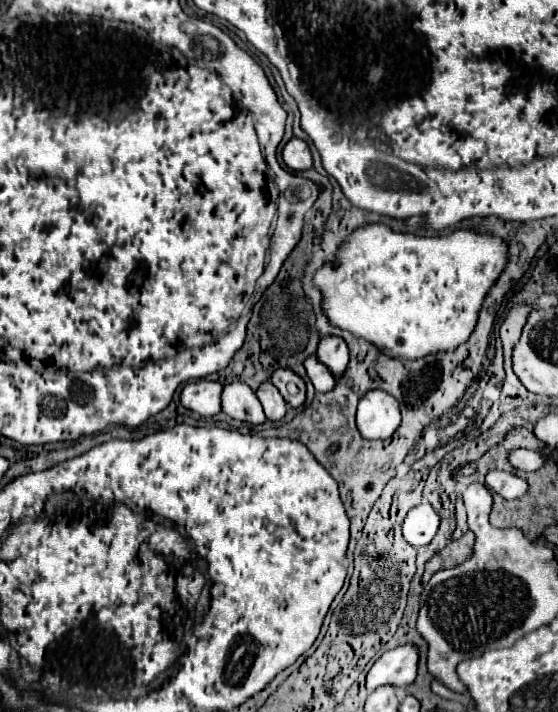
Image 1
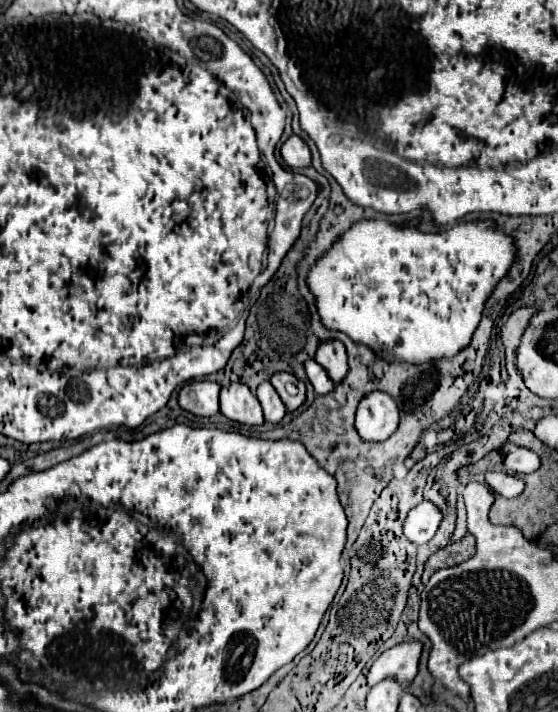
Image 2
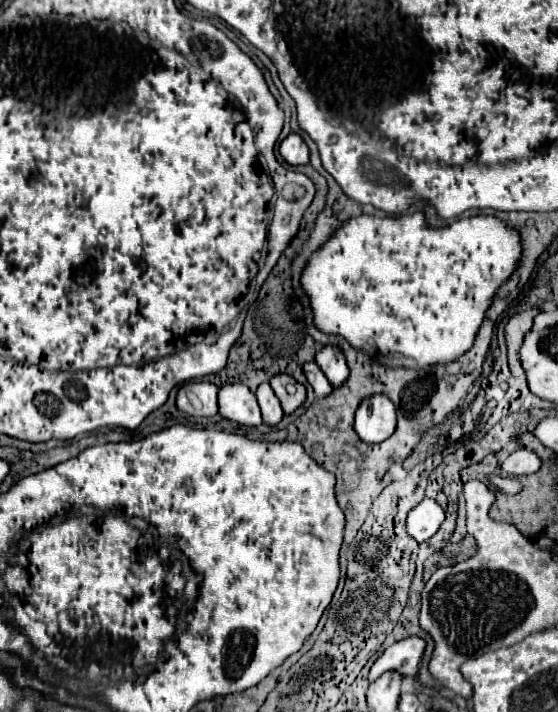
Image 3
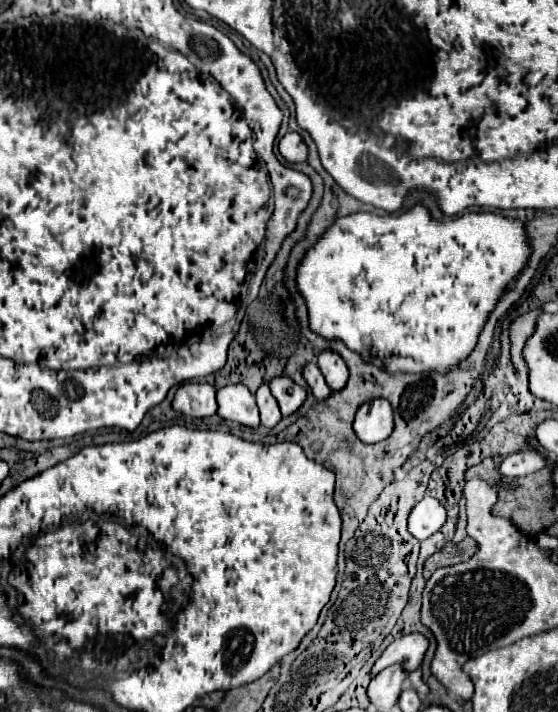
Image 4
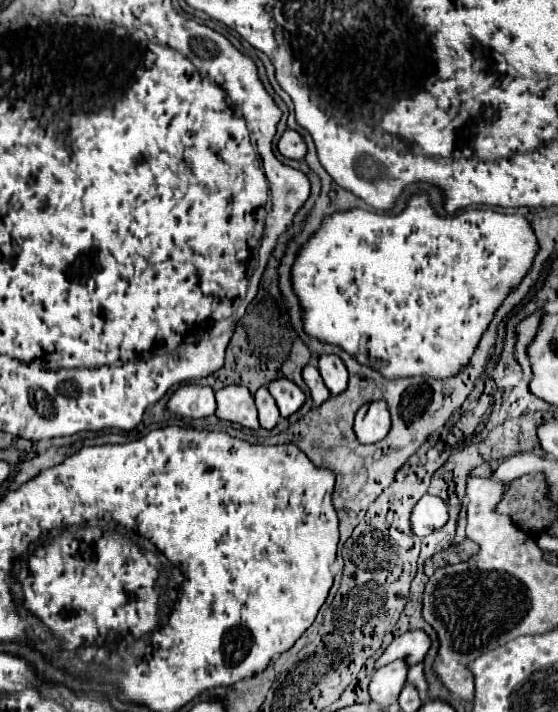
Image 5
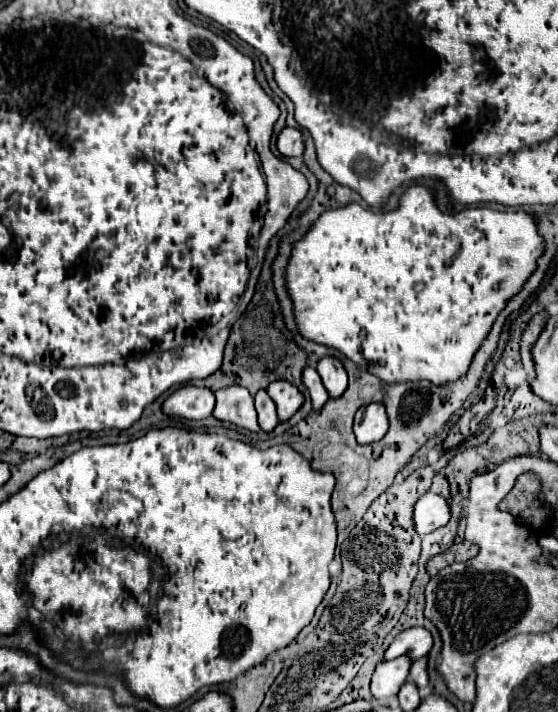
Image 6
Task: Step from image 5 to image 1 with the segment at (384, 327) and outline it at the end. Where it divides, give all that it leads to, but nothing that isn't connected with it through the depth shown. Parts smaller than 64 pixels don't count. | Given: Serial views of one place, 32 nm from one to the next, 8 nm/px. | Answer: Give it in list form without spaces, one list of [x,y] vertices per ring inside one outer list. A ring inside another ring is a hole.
[[[372,224],[352,234],[346,240],[348,244],[338,252],[338,264],[324,266],[316,272],[314,280],[324,294],[324,312],[330,322],[376,342],[388,356],[420,358],[428,352],[452,350],[456,344],[462,344],[476,324],[488,288],[508,262],[502,240],[480,236],[472,230],[456,230],[438,238],[418,238],[412,234],[396,234],[382,224]]]

